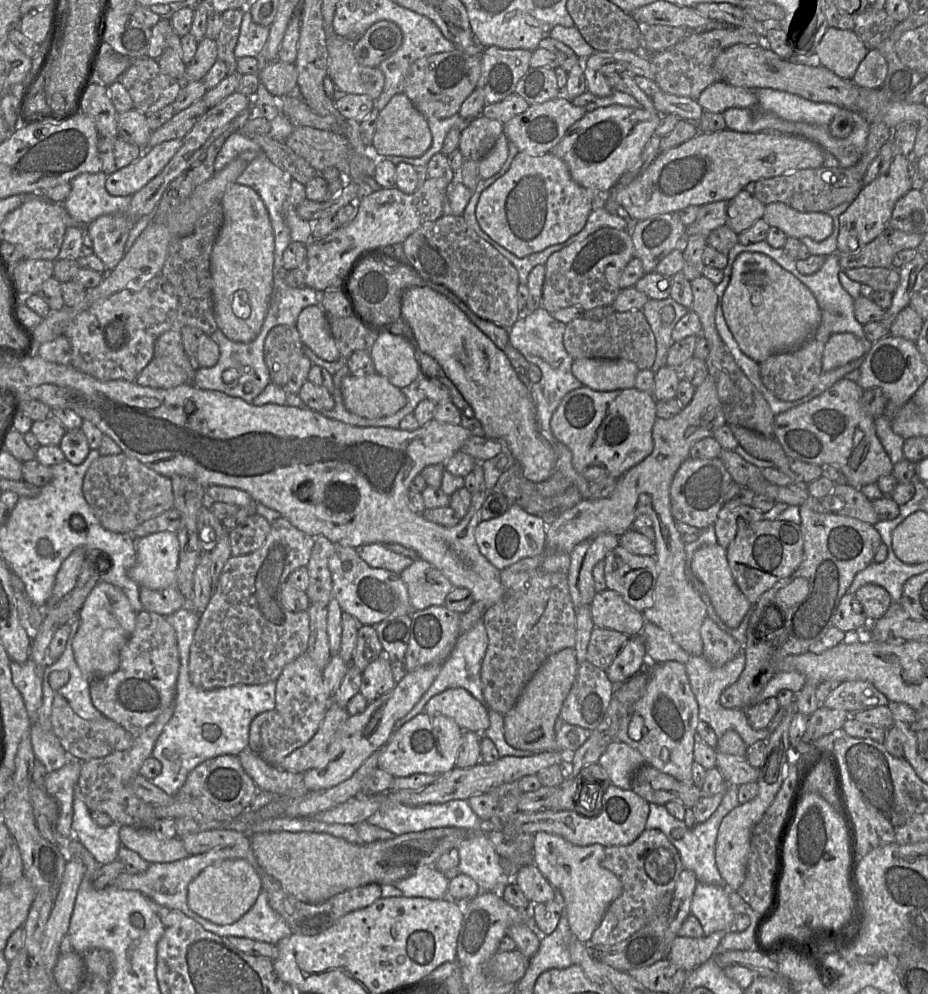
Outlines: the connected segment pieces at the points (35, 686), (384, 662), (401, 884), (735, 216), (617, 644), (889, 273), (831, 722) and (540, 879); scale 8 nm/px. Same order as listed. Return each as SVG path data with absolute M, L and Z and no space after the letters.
M31 658L24 663L10 662L12 682L22 695L31 724L42 704L42 680L44 668Z
M384 654L371 662L362 672L360 692L371 703L390 692L395 685L391 661Z
M435 865L423 866L416 872L393 884L405 897L445 899L448 896L449 878L435 868Z
M741 190L729 200L726 226L739 235L763 217L765 206L755 195Z
M594 627L586 661L606 671L630 637L620 632Z
M859 267L844 271L853 281L869 285L874 291L894 293L899 284L899 269L894 267Z
M819 706L808 718L807 729L802 740L812 743L836 730L842 730L850 716L851 714L845 710Z
M534 864L520 868L513 882L519 886L530 903L546 903L555 899L555 888Z

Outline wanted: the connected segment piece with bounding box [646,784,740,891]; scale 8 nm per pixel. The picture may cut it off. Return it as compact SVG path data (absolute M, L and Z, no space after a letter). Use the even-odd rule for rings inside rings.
M728 784L725 795L712 816L694 827L686 826L685 822L672 816L663 805L649 803L650 811L646 822L647 829L657 829L664 833L669 842L677 849L683 868L694 872L698 882L723 887L729 891L715 861L715 847L720 824L724 817L740 804L738 785Z

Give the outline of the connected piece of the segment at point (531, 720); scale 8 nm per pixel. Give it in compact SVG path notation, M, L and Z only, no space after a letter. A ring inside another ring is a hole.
M573 648L550 655L522 691L515 706L503 716L504 736L513 748L538 753L555 751L555 722L578 673L579 664Z

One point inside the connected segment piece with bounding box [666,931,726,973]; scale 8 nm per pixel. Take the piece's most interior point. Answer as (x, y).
(687, 953)

